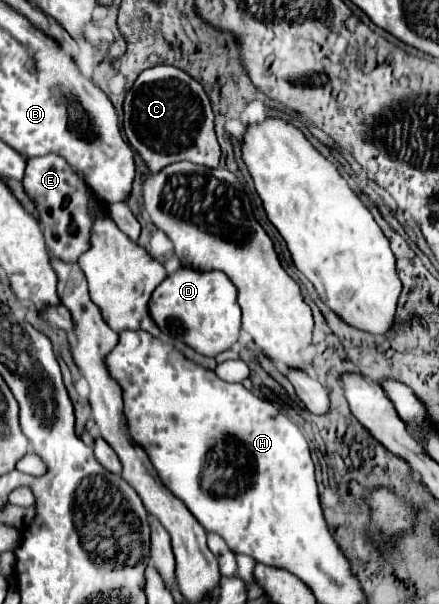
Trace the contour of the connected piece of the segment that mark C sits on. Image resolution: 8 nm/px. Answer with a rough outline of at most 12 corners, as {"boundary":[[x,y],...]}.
{"boundary":[[171,65],[125,97],[125,135],[151,173],[217,167],[203,87]]}

